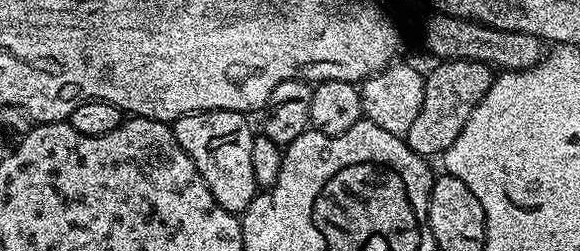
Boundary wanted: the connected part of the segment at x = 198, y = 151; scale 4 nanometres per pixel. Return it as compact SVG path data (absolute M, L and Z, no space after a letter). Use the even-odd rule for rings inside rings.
M213 109L189 113L172 123L180 147L184 147L192 163L196 163L196 171L200 171L216 203L220 203L224 211L235 215L241 215L260 192L252 171L252 143L256 133L250 130L246 121L249 121L247 114Z

